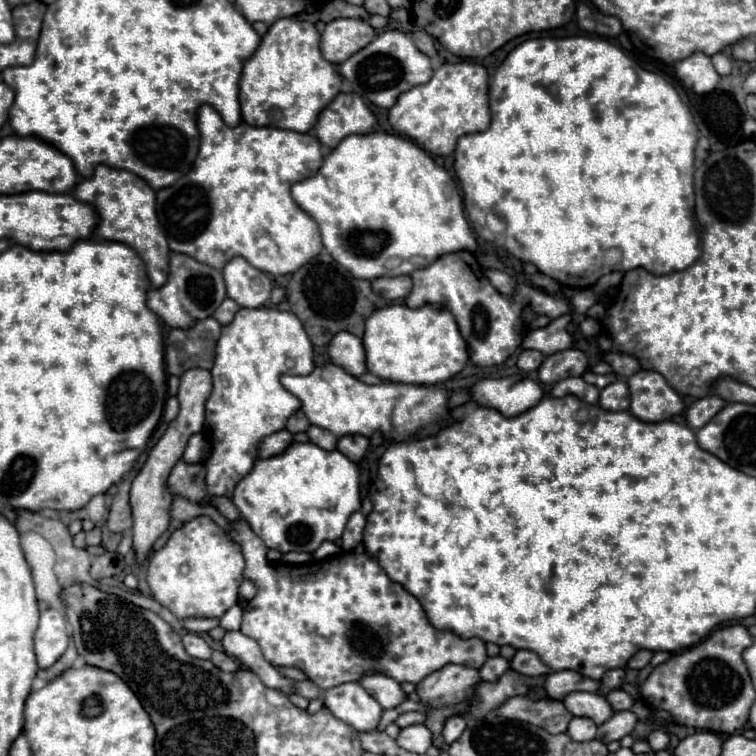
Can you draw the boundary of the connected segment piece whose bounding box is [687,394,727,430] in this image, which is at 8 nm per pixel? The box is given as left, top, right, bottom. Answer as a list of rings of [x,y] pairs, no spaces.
[[[715,394],[695,400],[695,402],[689,406],[689,410],[687,410],[687,422],[689,422],[689,426],[695,428],[695,430],[703,428],[725,404],[727,404],[727,402],[721,400],[721,398],[715,396]]]

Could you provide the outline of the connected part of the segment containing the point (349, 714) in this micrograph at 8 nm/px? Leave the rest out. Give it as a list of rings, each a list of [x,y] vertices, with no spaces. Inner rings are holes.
[[[345,682],[323,692],[325,708],[333,716],[353,726],[357,732],[371,732],[379,724],[383,708],[371,698],[359,682]]]

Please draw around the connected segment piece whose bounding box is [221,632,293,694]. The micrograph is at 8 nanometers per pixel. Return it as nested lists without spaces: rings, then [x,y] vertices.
[[[225,632],[223,640],[223,650],[237,658],[245,668],[249,668],[251,672],[255,672],[261,682],[267,686],[267,688],[275,688],[275,690],[281,690],[285,694],[293,692],[293,680],[281,676],[275,666],[271,666],[263,656],[261,656],[261,650],[259,650],[259,644],[253,640],[253,638],[247,638],[245,634],[241,632]]]

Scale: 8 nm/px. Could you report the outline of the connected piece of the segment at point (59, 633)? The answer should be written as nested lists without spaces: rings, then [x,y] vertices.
[[[53,608],[43,610],[33,642],[39,668],[51,668],[67,650],[69,644],[67,620]]]

